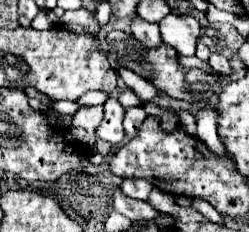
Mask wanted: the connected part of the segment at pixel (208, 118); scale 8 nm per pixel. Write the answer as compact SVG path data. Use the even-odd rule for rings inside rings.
M210 106L202 108L196 116L198 122L198 138L218 156L228 156L224 144L220 144L220 138L216 136L216 112L212 112Z

